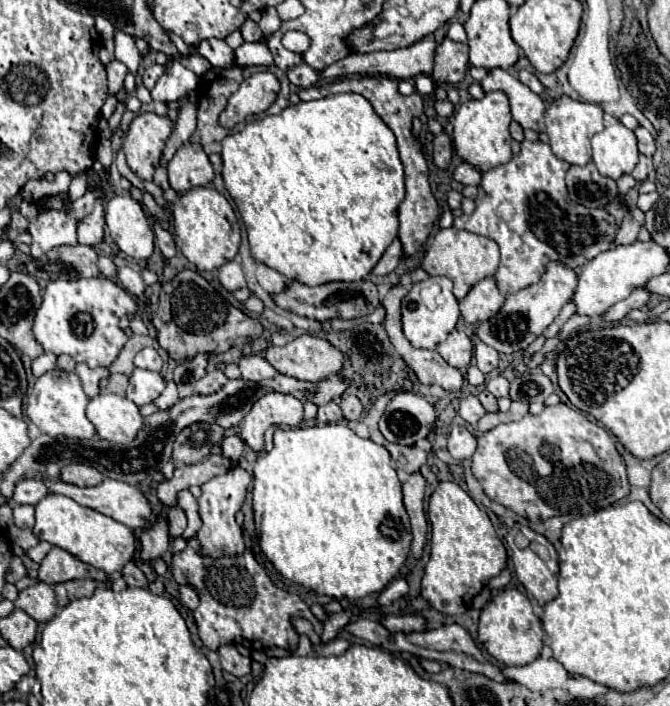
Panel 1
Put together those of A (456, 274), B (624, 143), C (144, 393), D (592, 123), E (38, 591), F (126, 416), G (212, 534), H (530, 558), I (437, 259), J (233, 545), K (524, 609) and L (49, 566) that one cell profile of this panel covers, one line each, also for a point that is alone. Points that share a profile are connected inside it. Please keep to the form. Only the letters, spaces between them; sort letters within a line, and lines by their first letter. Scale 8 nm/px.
A I
B
C
D
E
F
G J
H
K
L

